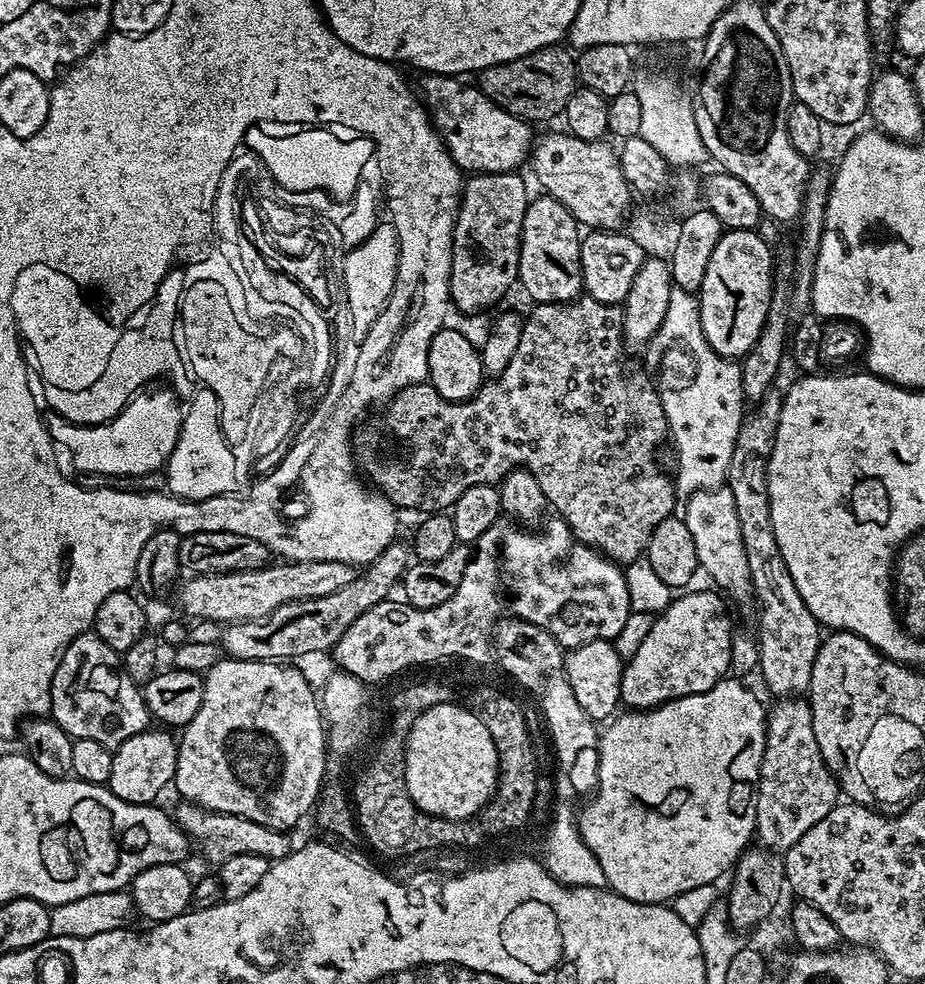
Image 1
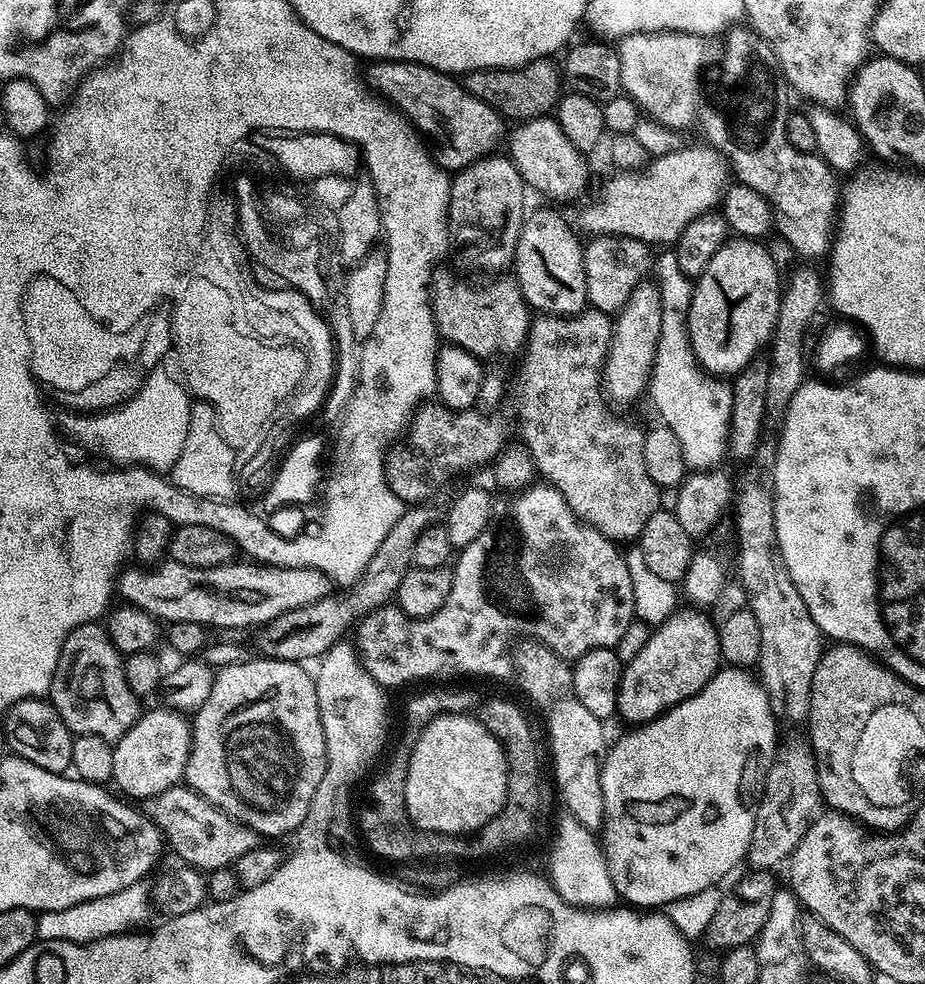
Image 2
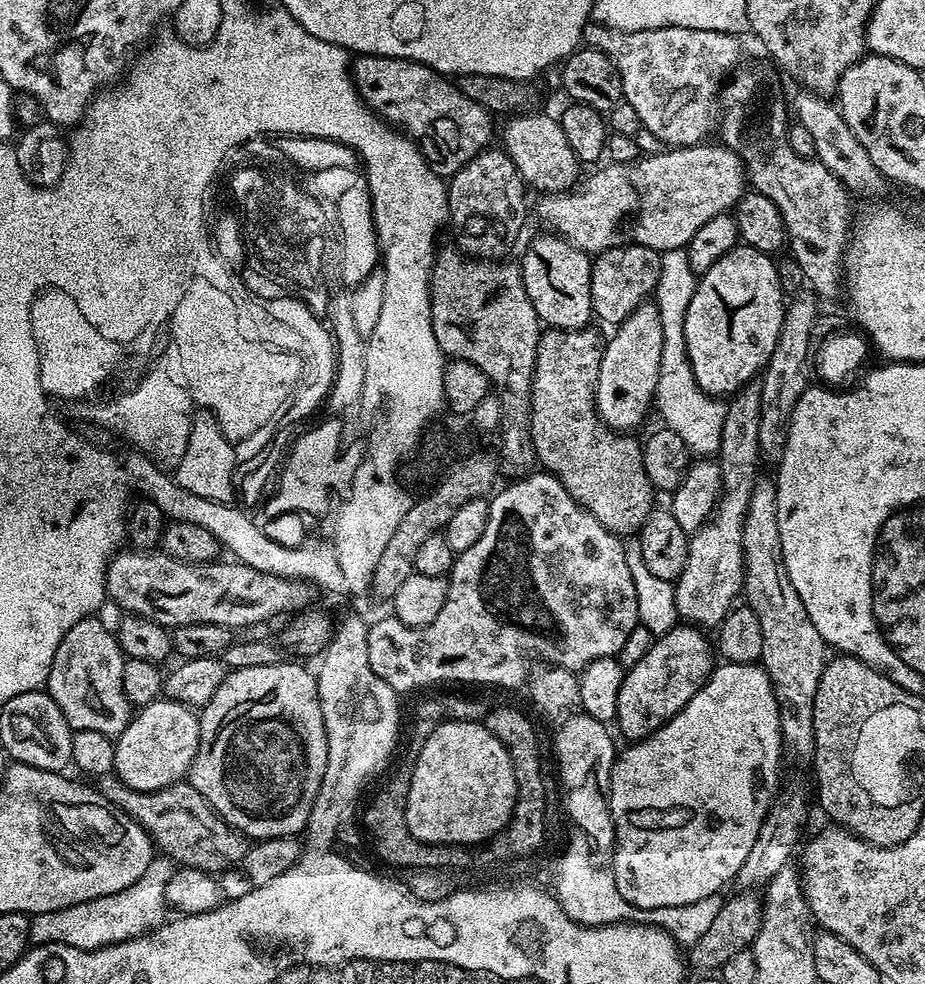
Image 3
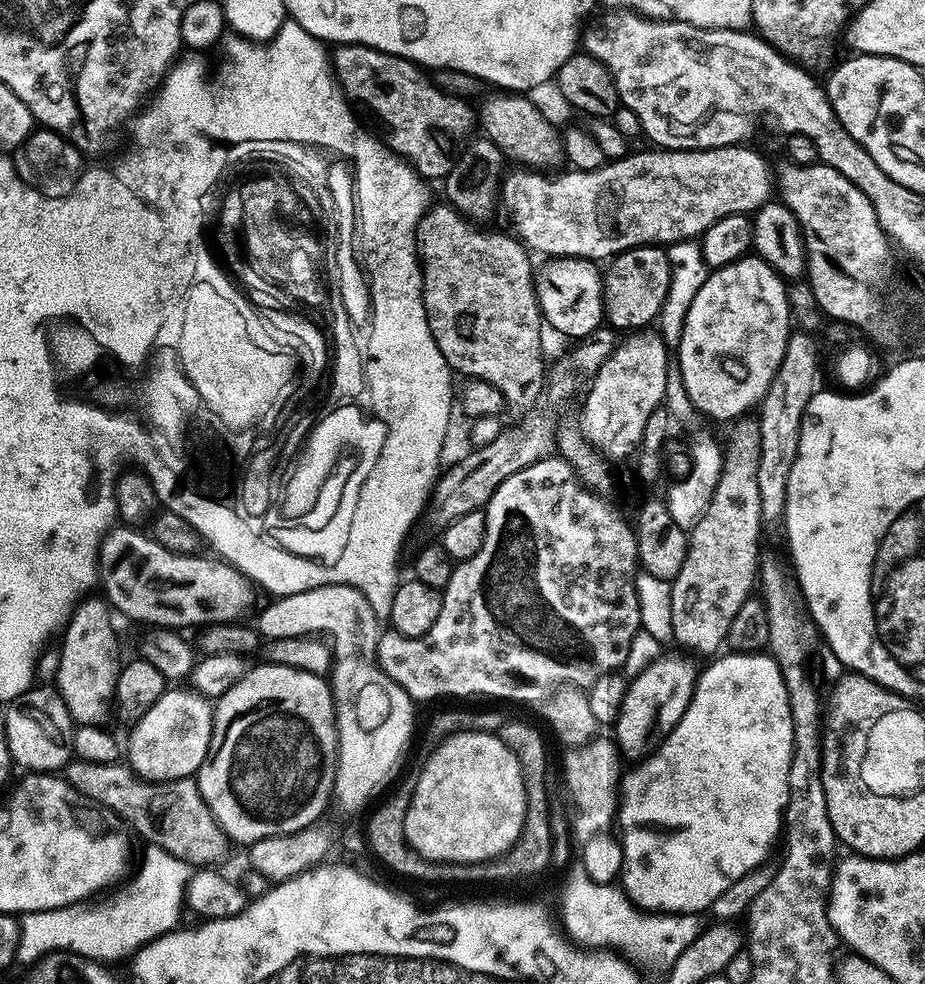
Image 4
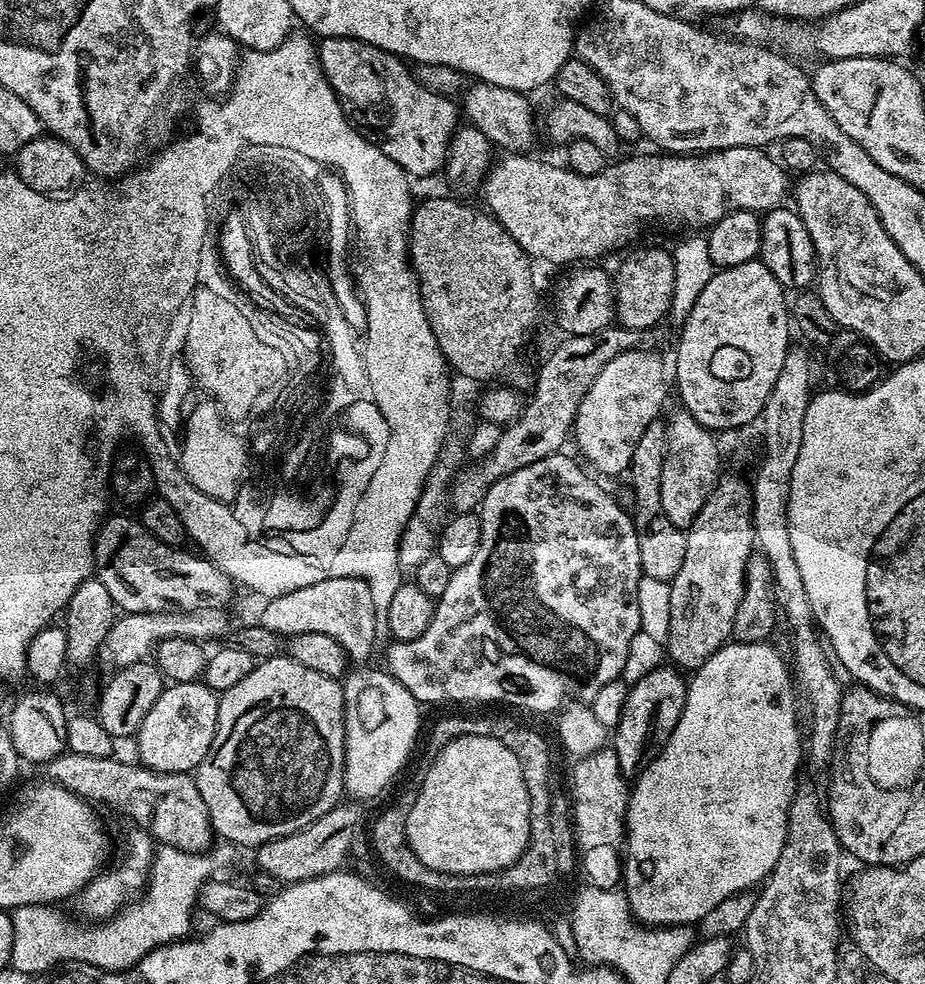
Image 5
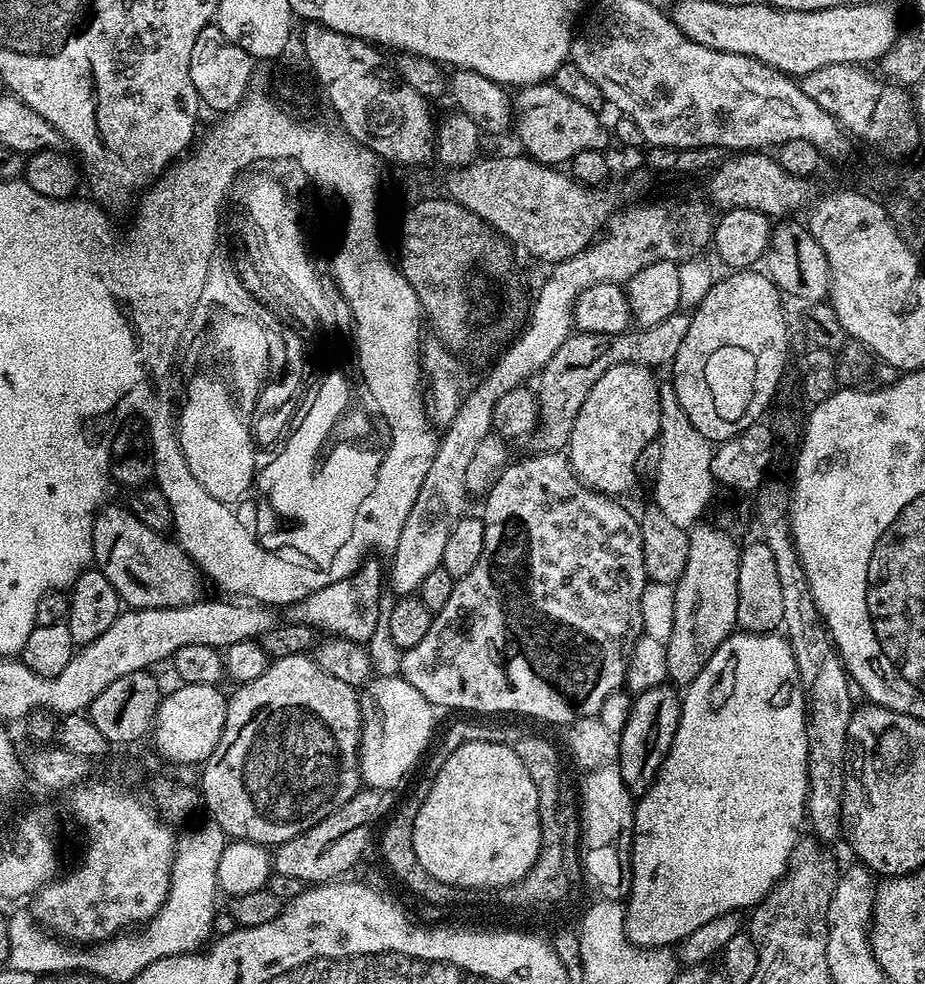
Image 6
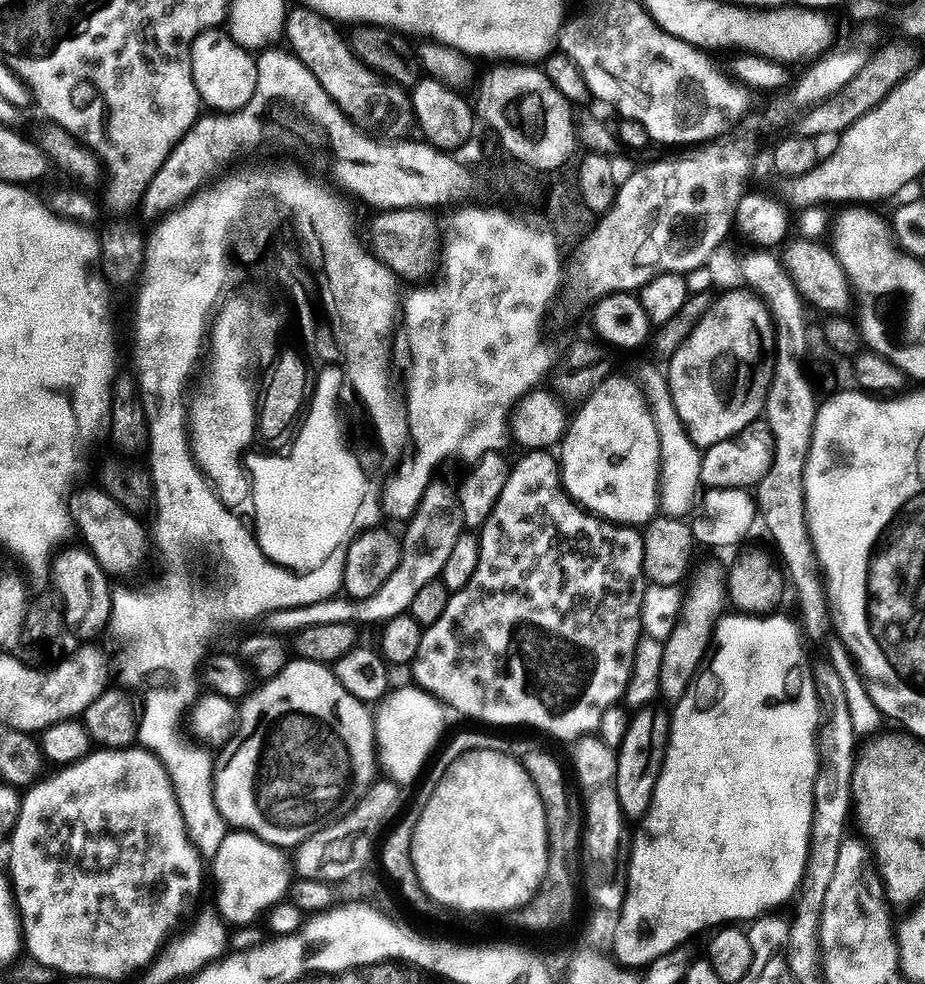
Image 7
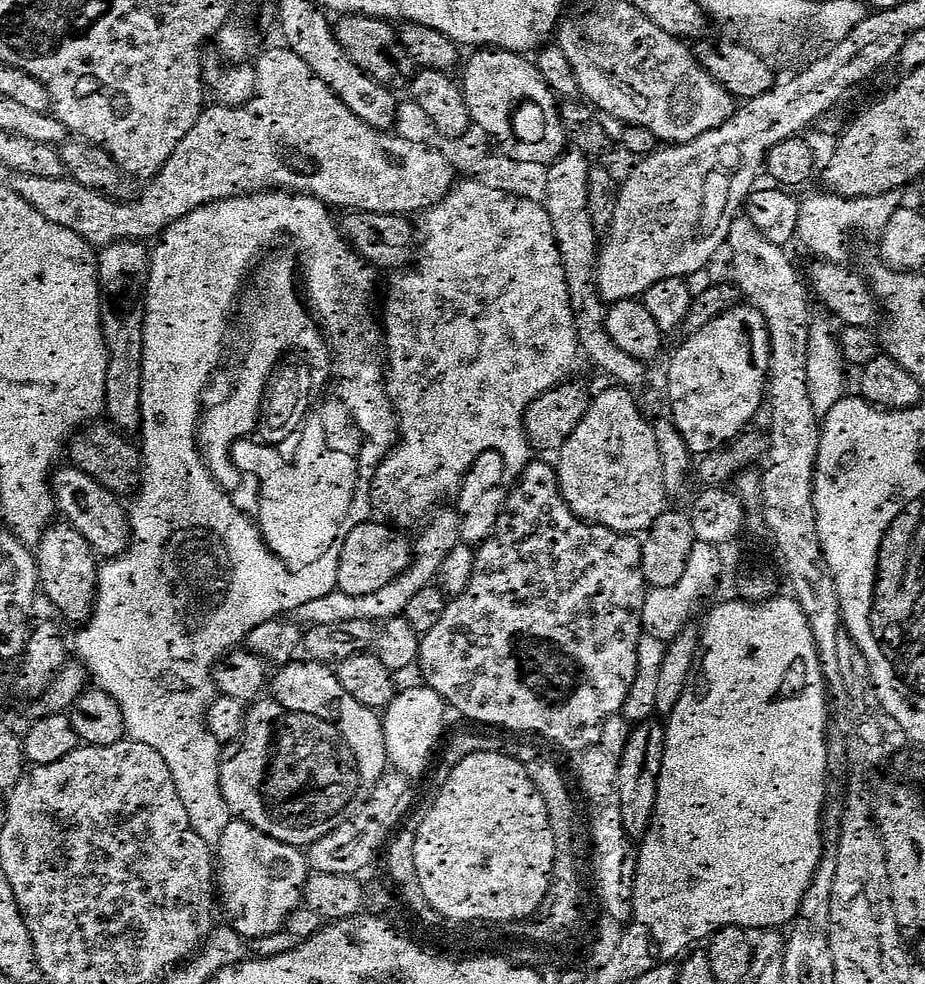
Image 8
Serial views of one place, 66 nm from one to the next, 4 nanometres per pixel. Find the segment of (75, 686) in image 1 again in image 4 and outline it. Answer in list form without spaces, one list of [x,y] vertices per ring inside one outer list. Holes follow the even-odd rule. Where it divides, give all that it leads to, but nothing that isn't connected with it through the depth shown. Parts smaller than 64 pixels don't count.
[[[85,598],[76,606],[71,620],[63,629],[64,641],[60,644],[60,661],[56,664],[54,687],[65,700],[69,714],[77,725],[103,725],[108,715],[113,715],[116,683],[122,667],[120,644],[108,617],[110,608],[103,599]]]

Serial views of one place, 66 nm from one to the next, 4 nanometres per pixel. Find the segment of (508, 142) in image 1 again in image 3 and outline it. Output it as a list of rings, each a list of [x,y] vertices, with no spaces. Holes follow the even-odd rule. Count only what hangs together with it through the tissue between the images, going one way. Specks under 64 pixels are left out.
[[[357,55],[351,61],[352,80],[360,91],[360,97],[376,114],[395,126],[405,136],[415,140],[428,165],[439,176],[451,178],[466,162],[473,160],[479,152],[484,151],[493,143],[493,117],[478,102],[470,102],[466,94],[462,94],[459,83],[449,77],[427,68],[425,64],[416,64],[412,60],[399,60],[393,56],[365,56]]]

